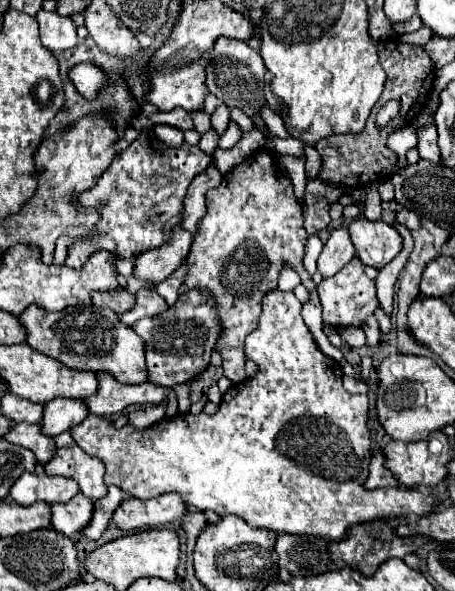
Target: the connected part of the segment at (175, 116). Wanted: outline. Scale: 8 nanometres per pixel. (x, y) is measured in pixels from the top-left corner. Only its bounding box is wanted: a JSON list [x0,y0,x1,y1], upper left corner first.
[149,109,193,131]

